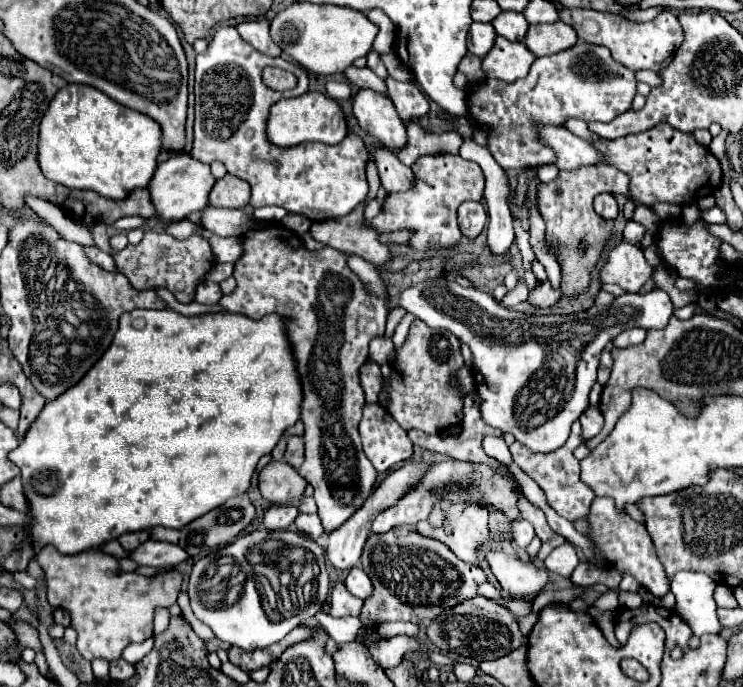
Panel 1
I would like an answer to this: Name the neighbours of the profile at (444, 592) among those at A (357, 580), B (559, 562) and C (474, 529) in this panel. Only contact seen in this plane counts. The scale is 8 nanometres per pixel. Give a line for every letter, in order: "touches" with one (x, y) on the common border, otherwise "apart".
A: touches (370, 580)
B: apart
C: touches (446, 546)

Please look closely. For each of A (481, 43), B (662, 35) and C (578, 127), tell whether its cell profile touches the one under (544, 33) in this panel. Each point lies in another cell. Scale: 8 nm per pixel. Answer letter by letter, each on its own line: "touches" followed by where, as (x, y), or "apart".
A: apart
B: touches (575, 31)
C: apart

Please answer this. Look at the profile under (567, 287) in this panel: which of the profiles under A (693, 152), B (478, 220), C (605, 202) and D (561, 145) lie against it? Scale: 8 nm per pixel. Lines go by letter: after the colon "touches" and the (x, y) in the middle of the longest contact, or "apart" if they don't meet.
A: touches (623, 172)
B: apart
C: touches (595, 209)
D: touches (583, 166)

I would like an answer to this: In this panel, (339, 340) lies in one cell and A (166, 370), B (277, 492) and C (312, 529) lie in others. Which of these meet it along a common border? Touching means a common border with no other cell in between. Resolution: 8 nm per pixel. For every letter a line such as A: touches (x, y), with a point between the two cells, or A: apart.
A: touches (287, 342)
B: touches (302, 477)
C: touches (322, 524)

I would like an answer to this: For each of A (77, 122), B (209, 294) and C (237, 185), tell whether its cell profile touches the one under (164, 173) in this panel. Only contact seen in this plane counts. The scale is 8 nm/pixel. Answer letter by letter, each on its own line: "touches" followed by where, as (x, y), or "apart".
A: touches (152, 174)
B: apart
C: touches (209, 192)

